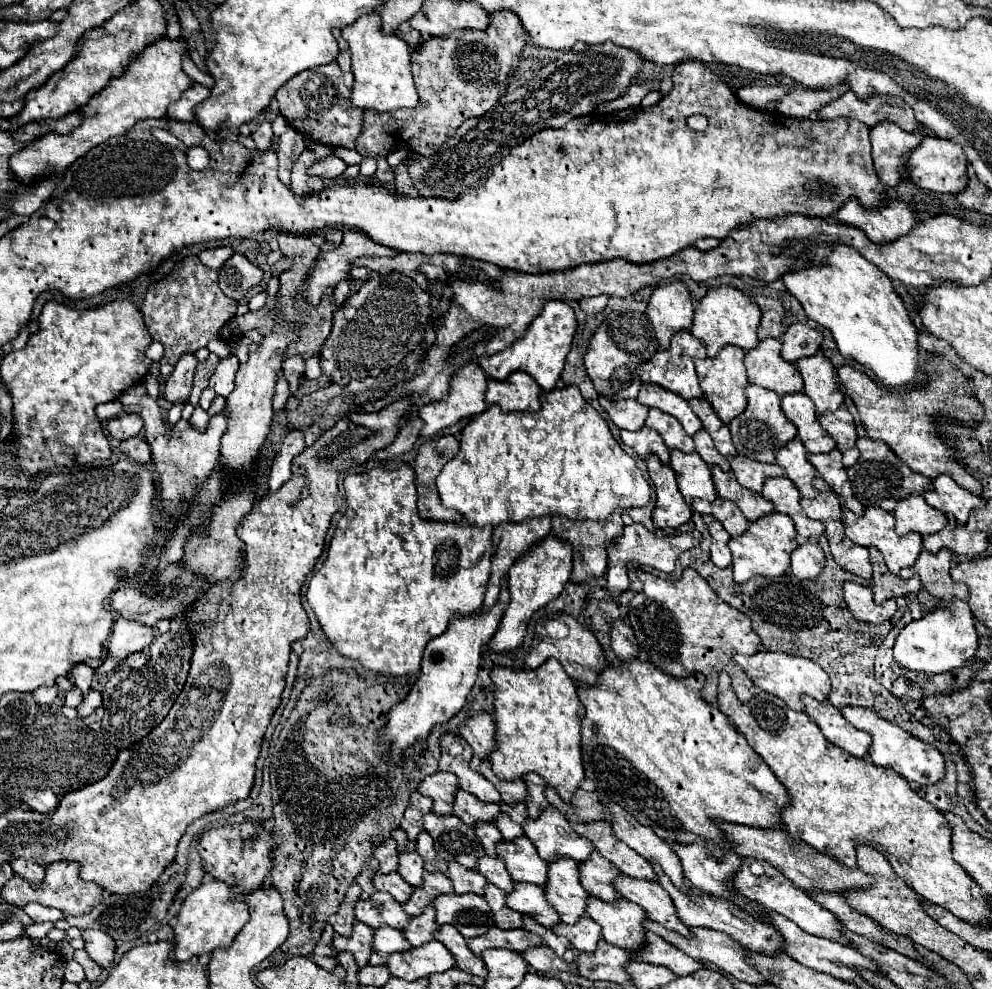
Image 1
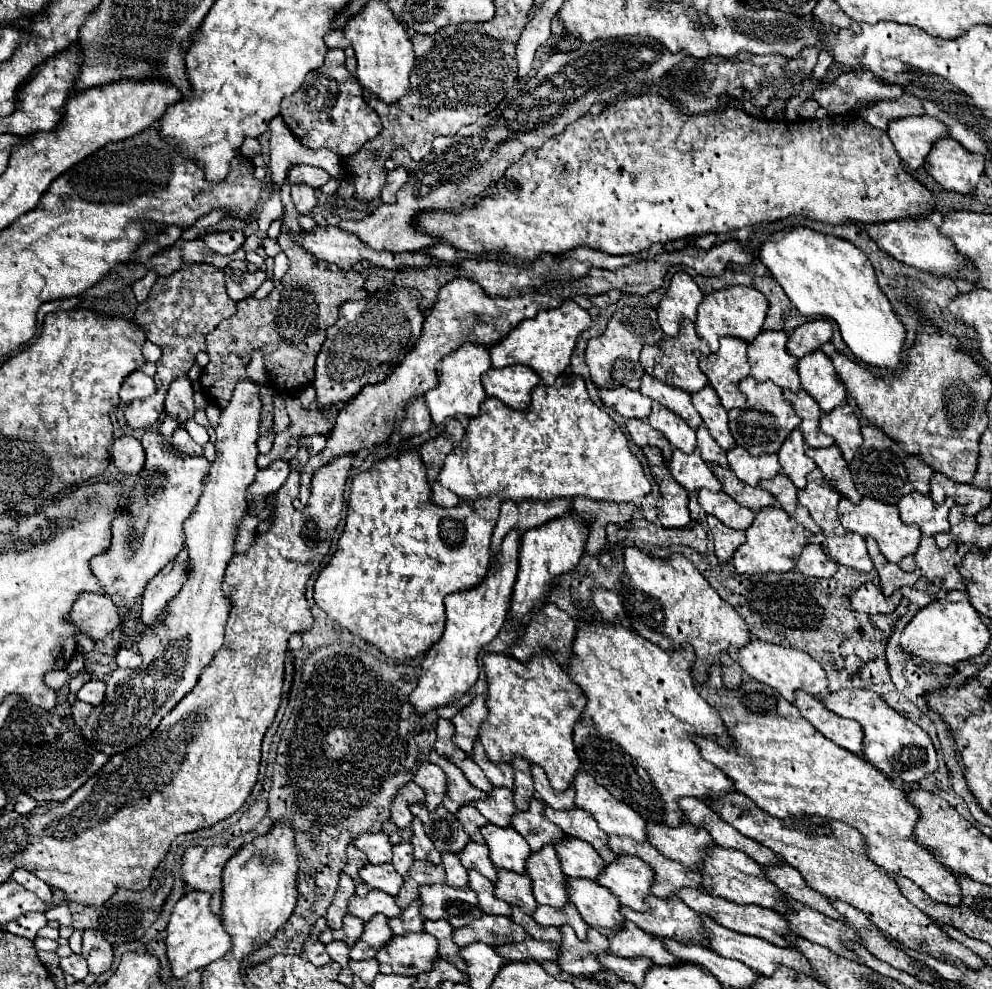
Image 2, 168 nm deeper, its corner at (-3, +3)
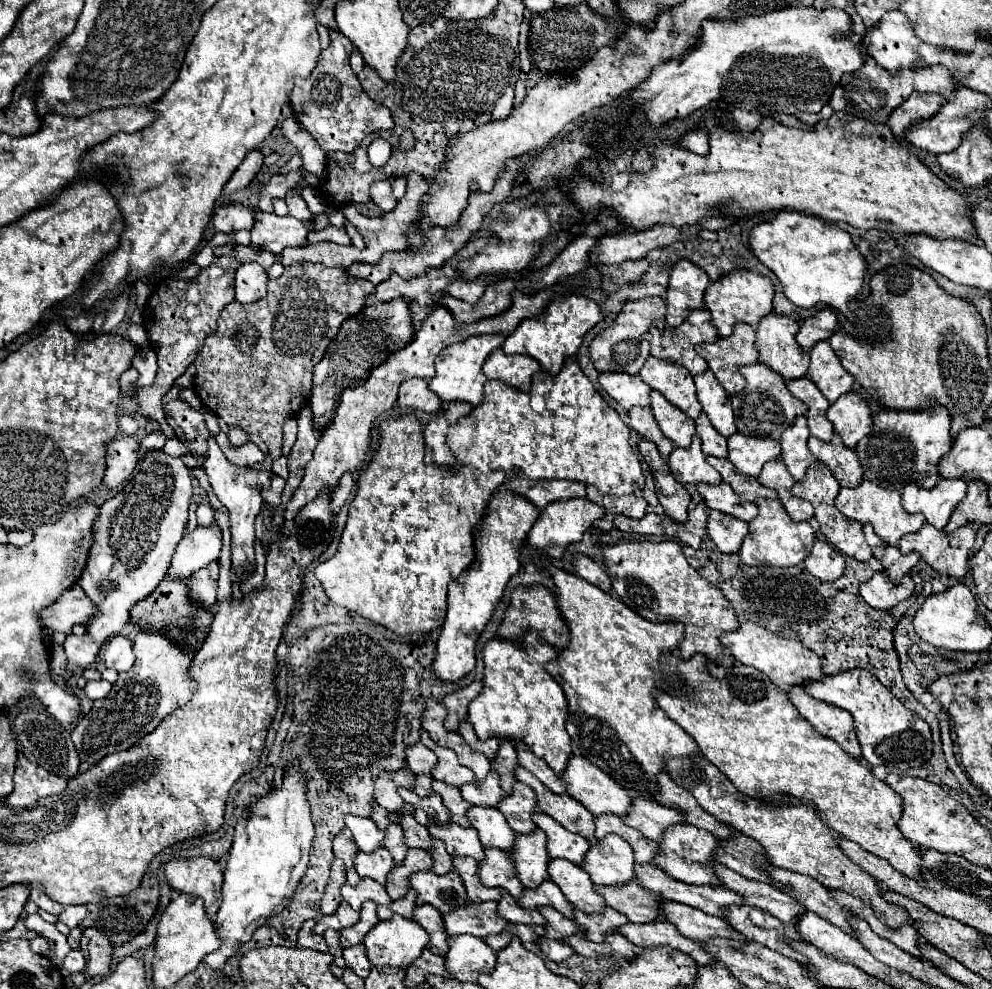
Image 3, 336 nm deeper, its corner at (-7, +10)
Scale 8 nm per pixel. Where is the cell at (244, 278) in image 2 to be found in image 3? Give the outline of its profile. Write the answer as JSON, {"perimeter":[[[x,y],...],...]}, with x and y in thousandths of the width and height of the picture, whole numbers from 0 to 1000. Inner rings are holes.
{"perimeter":[[[259,265],[243,267],[237,279],[237,303],[253,307],[269,297],[269,277]]]}

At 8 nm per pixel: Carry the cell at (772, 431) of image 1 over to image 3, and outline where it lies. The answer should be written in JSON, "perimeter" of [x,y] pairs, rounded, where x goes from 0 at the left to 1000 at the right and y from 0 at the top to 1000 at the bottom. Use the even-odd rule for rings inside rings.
{"perimeter":[[[761,366],[761,368],[747,370],[747,378],[751,380],[753,388],[745,398],[737,400],[737,406],[739,406],[743,435],[749,441],[785,445],[787,439],[799,429],[799,425],[803,421],[814,419],[814,411],[807,404],[803,404],[801,400],[797,400],[797,396],[791,390],[791,384],[781,374],[773,372],[767,366]]]}

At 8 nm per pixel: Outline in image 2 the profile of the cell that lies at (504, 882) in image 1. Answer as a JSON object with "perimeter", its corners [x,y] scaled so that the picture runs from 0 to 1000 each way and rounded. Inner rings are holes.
{"perimeter":[[[473,850],[473,854],[465,860],[463,865],[465,873],[469,879],[479,879],[485,885],[489,885],[493,891],[501,891],[501,877],[497,875],[495,867],[493,867],[493,858],[489,852],[479,852]]]}

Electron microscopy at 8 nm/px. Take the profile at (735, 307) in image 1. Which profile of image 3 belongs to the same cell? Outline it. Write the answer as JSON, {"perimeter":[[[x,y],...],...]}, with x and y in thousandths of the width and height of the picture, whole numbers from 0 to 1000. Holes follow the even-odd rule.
{"perimeter":[[[741,273],[713,289],[711,311],[717,315],[719,328],[723,330],[725,340],[735,340],[743,326],[763,328],[771,317],[775,317],[779,313],[779,309],[777,309],[779,299],[781,299],[781,291],[775,281],[771,281],[763,275],[755,275],[755,273]]]}

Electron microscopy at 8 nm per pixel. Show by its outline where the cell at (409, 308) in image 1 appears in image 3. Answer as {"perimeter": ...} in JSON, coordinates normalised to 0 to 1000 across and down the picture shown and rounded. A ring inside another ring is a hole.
{"perimeter":[[[400,301],[400,305],[388,305],[384,309],[374,309],[372,313],[366,313],[364,322],[354,320],[344,330],[340,342],[332,348],[332,354],[328,362],[318,368],[316,374],[316,392],[311,411],[316,417],[316,431],[328,433],[336,421],[338,413],[342,408],[342,400],[348,392],[364,390],[370,384],[370,378],[380,372],[392,358],[398,358],[408,348],[412,348],[416,342],[416,328],[414,328],[414,315],[412,307],[406,301]]]}

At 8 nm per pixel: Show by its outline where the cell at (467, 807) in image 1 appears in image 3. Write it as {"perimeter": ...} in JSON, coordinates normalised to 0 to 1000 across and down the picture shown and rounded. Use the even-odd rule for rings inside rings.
{"perimeter":[[[424,736],[424,740],[422,740],[422,744],[424,744],[424,750],[441,762],[441,772],[439,772],[439,777],[436,777],[436,787],[439,787],[439,789],[451,791],[451,793],[461,795],[461,797],[463,797],[465,793],[469,793],[469,791],[477,791],[477,789],[479,789],[479,783],[477,783],[473,777],[469,777],[469,775],[465,775],[465,772],[461,770],[461,762],[457,762],[457,758],[441,754],[426,736]]]}

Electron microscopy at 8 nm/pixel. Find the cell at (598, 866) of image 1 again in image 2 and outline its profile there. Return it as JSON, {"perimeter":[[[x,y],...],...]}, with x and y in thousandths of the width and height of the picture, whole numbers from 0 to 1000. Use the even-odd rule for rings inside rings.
{"perimeter":[[[574,848],[574,850],[566,852],[566,854],[559,854],[559,858],[561,858],[568,881],[576,889],[582,887],[582,889],[600,891],[610,879],[610,871],[590,850]]]}

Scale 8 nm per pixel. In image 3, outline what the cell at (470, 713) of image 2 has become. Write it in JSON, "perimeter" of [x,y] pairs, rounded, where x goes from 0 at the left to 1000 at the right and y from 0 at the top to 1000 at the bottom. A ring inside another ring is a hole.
{"perimeter":[[[479,688],[475,692],[471,692],[469,696],[455,700],[447,706],[447,712],[451,716],[451,726],[449,726],[451,738],[461,738],[461,730],[465,730],[465,726],[471,726],[471,714],[483,702],[485,696],[487,696],[487,692],[483,688]]]}

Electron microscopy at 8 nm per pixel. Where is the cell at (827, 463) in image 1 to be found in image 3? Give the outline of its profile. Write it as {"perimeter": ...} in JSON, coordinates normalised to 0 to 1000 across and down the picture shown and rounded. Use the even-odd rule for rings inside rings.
{"perimeter":[[[822,441],[816,443],[816,455],[840,477],[846,491],[866,491],[870,483],[870,473],[866,469],[866,463],[862,455],[854,453],[848,445],[848,441],[840,441],[836,447],[830,447]]]}

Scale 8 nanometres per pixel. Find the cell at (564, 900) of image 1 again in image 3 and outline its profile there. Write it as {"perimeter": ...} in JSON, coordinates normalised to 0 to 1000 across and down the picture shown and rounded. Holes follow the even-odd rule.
{"perimeter":[[[539,837],[535,843],[521,843],[517,857],[511,861],[519,874],[519,884],[529,898],[543,896],[551,888],[551,845]]]}

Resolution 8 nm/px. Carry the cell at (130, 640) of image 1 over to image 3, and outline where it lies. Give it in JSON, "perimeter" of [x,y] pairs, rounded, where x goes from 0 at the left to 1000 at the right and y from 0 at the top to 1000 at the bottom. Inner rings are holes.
{"perimeter":[[[215,528],[213,532],[199,532],[193,540],[186,540],[180,548],[172,572],[170,582],[178,586],[191,584],[201,574],[211,568],[221,566],[223,560],[223,532]]]}

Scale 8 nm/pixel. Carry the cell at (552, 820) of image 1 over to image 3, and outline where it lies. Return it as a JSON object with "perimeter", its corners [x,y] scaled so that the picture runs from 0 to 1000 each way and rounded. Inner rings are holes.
{"perimeter":[[[519,791],[517,801],[511,803],[507,809],[503,809],[499,817],[509,825],[511,833],[521,843],[531,843],[539,839],[539,833],[535,829],[535,823],[539,821],[539,811],[541,807],[537,799],[527,791]]]}

